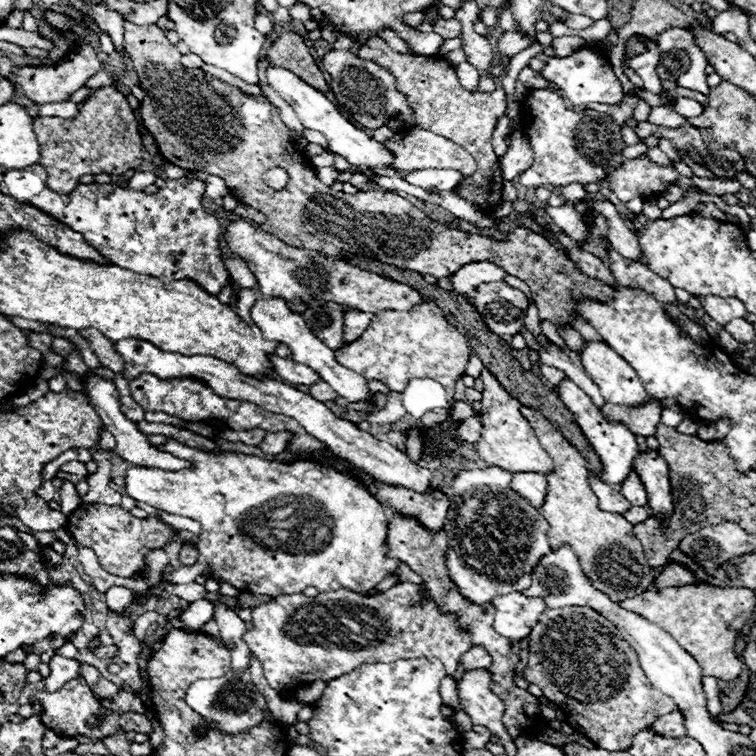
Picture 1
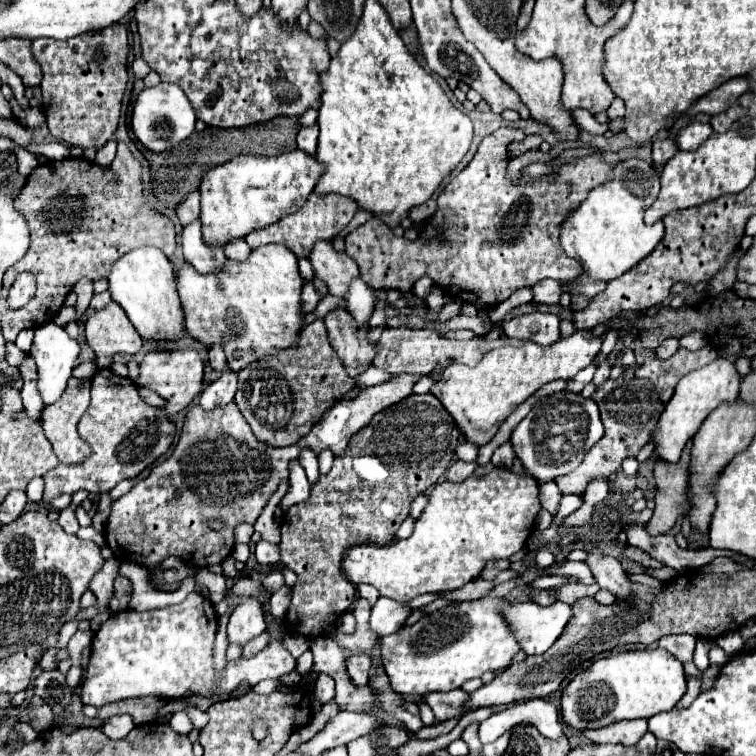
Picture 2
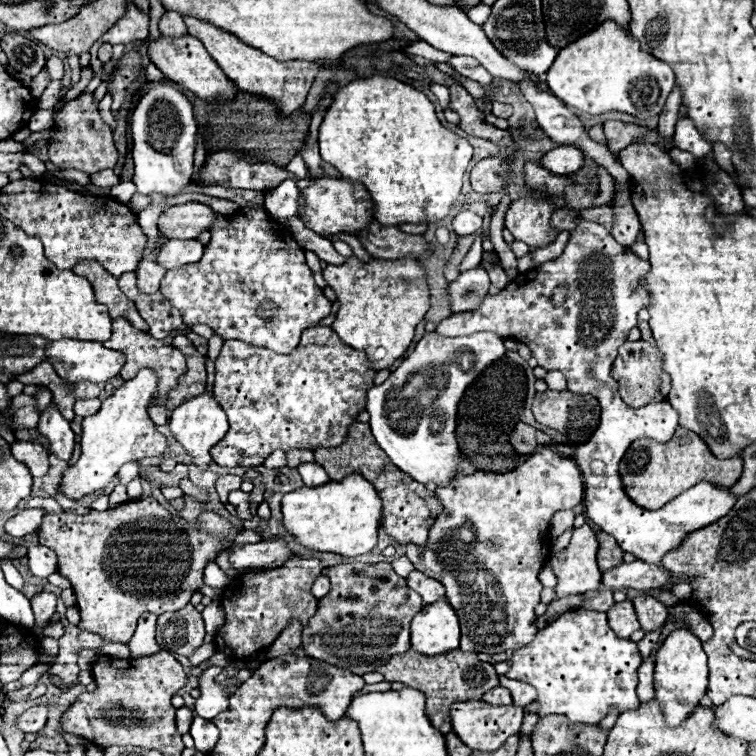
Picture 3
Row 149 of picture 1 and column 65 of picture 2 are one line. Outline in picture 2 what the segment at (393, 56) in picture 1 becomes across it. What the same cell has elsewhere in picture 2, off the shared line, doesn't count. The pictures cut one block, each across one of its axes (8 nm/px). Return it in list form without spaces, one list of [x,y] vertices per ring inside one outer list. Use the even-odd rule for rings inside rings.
[[[98,370],[92,376],[92,400],[78,422],[78,434],[90,446],[86,460],[76,466],[62,466],[62,462],[44,474],[44,504],[60,494],[74,494],[78,490],[106,492],[120,480],[138,476],[144,468],[164,456],[174,440],[176,426],[162,408],[154,408],[140,398],[138,386],[130,378],[116,376],[112,370]]]

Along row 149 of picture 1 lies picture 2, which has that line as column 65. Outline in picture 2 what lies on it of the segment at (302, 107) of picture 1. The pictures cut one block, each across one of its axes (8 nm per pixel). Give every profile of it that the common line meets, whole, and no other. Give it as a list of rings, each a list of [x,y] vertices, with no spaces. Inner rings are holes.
[[[46,322],[42,326],[36,328],[36,336],[30,348],[32,358],[36,360],[38,366],[38,390],[42,392],[44,404],[52,404],[60,398],[60,394],[66,388],[68,378],[72,376],[72,368],[76,366],[76,360],[80,356],[80,342],[76,338],[72,338],[62,326],[58,326],[56,322]]]

